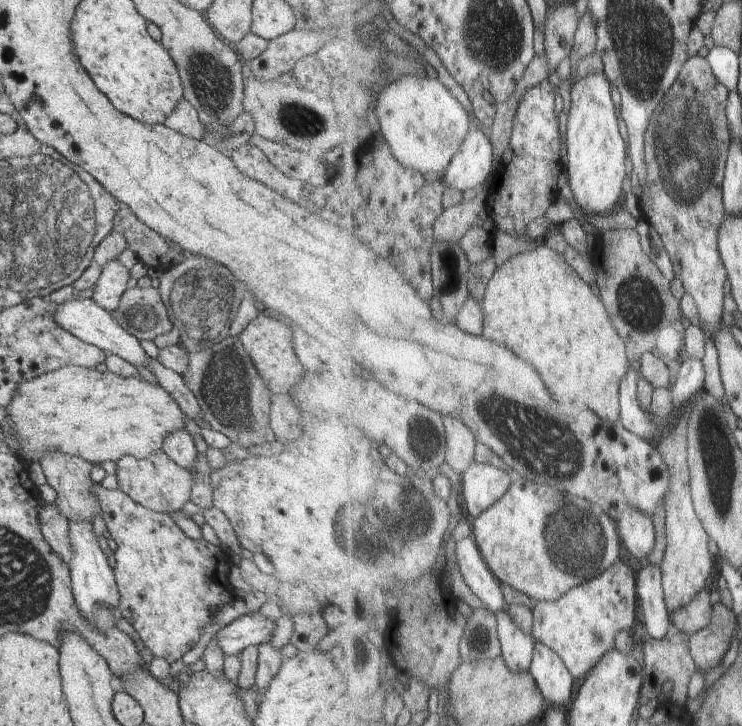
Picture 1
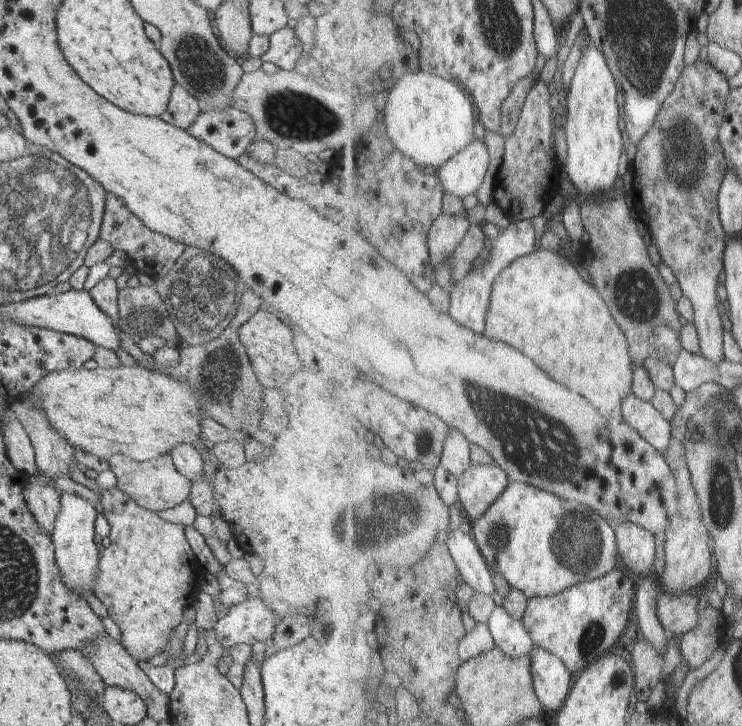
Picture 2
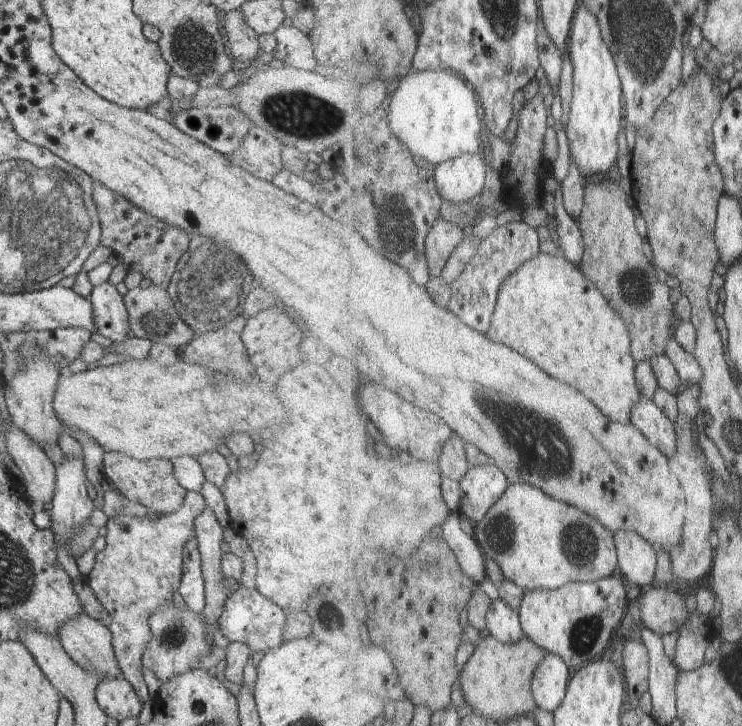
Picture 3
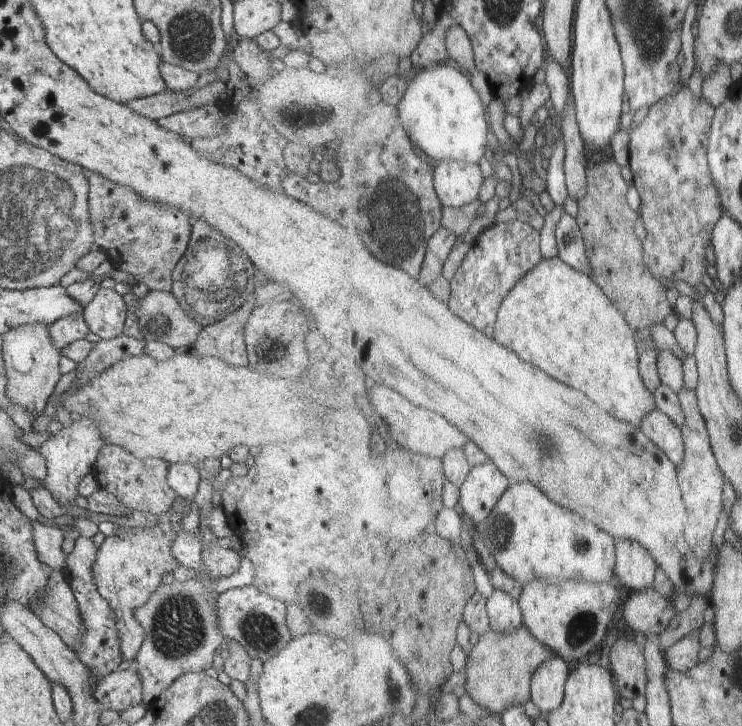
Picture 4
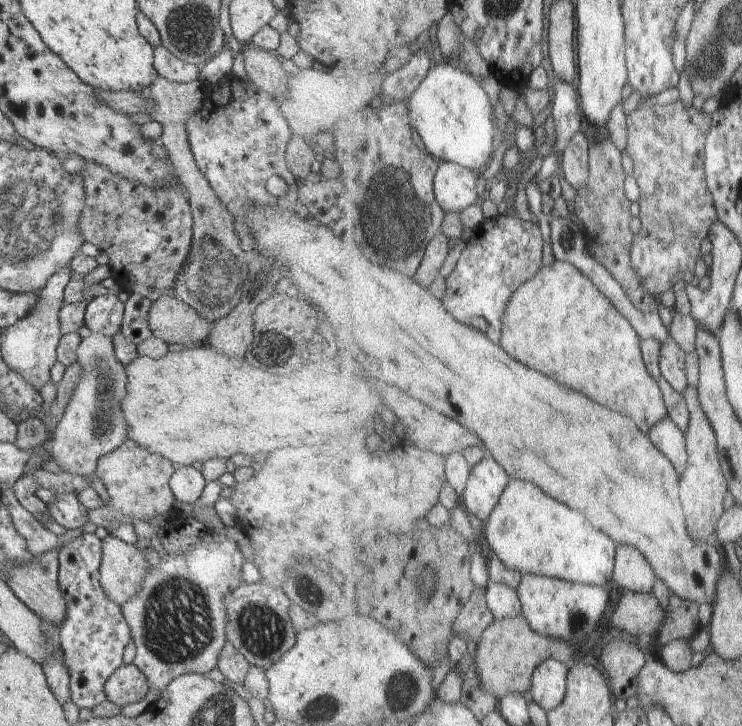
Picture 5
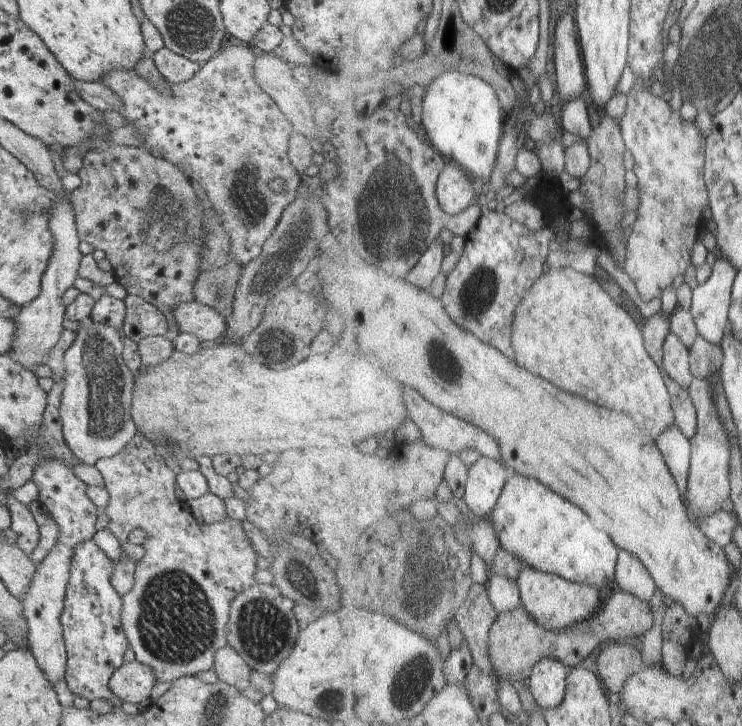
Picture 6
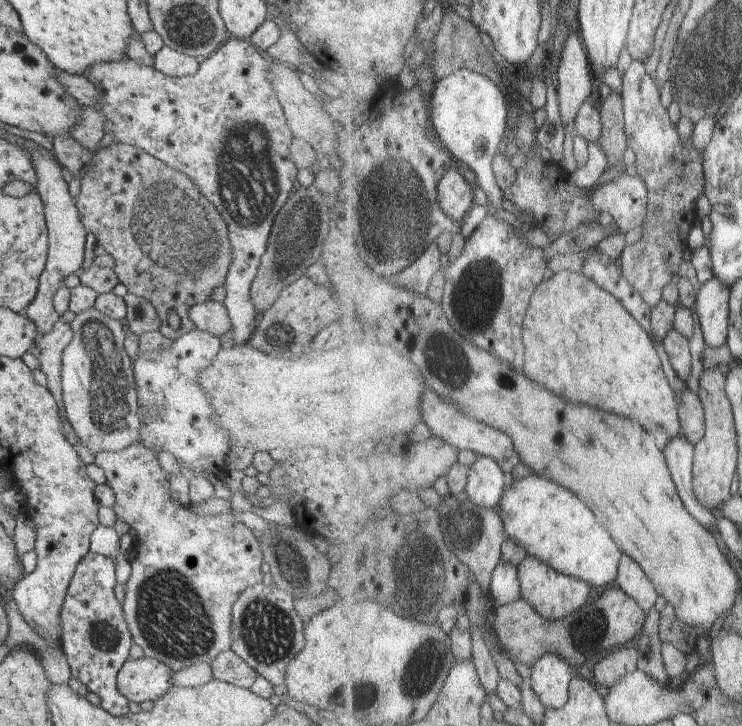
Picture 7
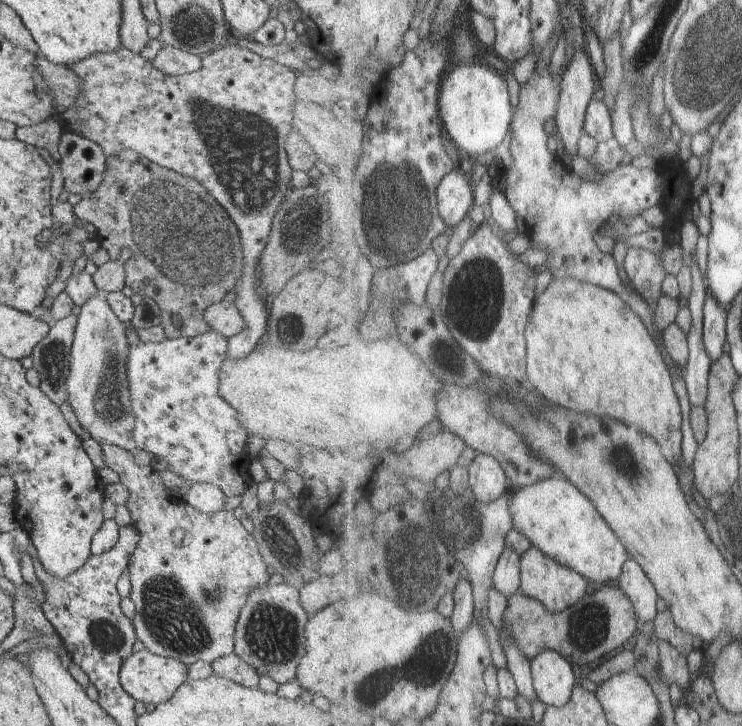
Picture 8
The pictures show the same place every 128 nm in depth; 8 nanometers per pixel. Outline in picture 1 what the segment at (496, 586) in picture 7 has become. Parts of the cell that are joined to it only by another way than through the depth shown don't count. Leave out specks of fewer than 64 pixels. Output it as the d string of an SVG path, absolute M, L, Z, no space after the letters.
M509 611L499 612L498 630L503 655L513 672L530 672L538 640L534 634L523 632Z

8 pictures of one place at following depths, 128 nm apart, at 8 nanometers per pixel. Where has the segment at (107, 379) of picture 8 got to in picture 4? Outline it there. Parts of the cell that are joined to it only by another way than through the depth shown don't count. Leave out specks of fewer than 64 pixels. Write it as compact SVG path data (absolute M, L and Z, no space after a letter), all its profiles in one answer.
M87 416L75 417L72 420L72 424L65 428L61 427L59 432L49 435L39 448L34 448L46 460L46 475L41 482L42 486L47 489L59 506L66 508L75 506L73 500L79 496L77 486L81 478L91 472L91 467L96 461L97 450L105 444L101 436L97 434L95 424Z

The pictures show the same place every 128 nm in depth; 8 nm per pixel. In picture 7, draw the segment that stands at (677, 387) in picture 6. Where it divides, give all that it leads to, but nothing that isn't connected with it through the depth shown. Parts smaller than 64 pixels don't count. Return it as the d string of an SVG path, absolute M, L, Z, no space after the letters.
M687 388L677 394L683 426L682 432L696 446L706 436L706 409L700 400L699 394L692 389Z

